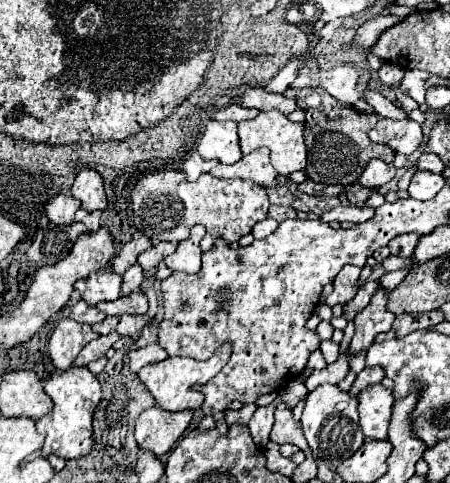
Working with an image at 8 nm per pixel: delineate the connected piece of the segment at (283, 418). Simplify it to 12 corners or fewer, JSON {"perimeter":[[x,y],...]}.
{"perimeter":[[284,403],[276,407],[270,439],[310,449]]}

